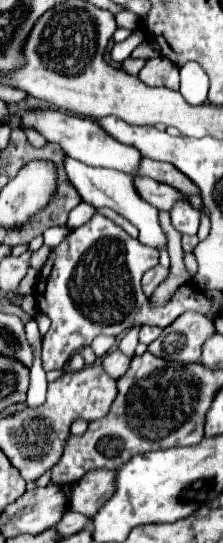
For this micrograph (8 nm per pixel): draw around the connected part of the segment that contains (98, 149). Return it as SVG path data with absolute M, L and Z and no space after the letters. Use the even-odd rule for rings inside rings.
M43 110L43 112L35 112L31 116L23 116L21 126L33 126L37 132L41 132L49 142L59 144L67 156L87 164L87 166L97 166L97 168L111 168L111 170L119 170L125 172L129 176L137 176L139 170L139 162L141 162L141 154L135 146L127 146L121 144L117 140L113 140L111 136L107 136L105 132L99 132L99 126L95 124L95 120L91 118L79 118L79 116L67 116L63 110Z

